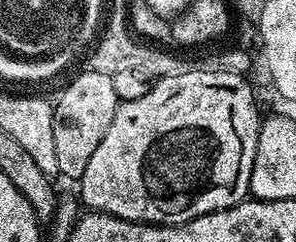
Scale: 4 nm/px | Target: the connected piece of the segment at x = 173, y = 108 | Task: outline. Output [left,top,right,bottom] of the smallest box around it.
[80,68,260,226]

